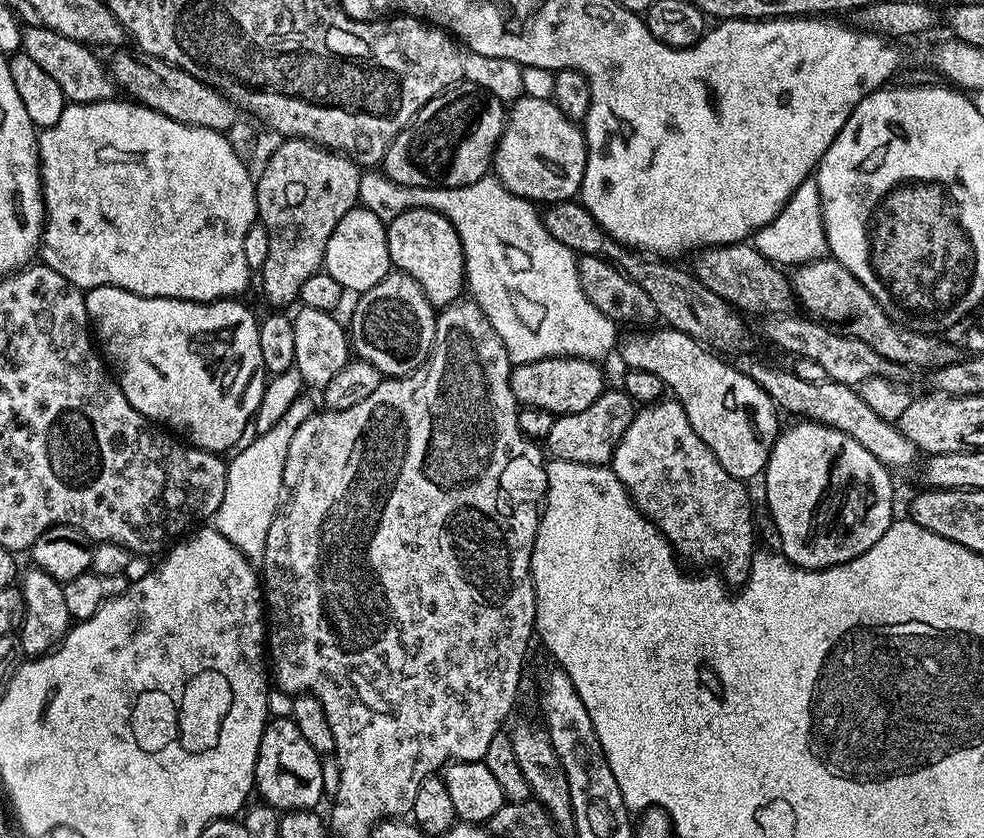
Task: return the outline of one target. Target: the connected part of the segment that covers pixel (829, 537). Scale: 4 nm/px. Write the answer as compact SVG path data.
M796 423L798 424L794 425L793 428L786 429L785 427L779 433L772 452L769 454L768 464L762 473L764 500L768 503L768 512L772 515L772 524L776 527L777 534L780 535L779 551L791 564L797 564L800 568L833 568L866 554L866 550L870 550L870 546L874 546L874 542L878 542L878 538L882 538L882 534L886 534L886 530L891 526L894 519L894 513L892 513L893 473L885 464L878 462L878 458L874 458L874 454L870 454L870 450L866 450L866 446L854 442L854 438L850 438L850 434L842 434L842 430L828 428L825 424Z

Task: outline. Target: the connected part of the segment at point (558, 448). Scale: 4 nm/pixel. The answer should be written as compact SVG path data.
M606 390L598 402L586 406L586 410L578 410L578 414L557 416L546 441L547 455L566 462L607 465L622 434L626 434L626 426L630 426L633 415L634 403L625 391Z

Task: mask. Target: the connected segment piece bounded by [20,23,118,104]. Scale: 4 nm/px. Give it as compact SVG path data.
M44 24L22 27L21 49L37 66L42 66L54 82L62 89L68 104L89 104L90 102L106 102L118 96L116 83L113 82L109 69L95 56L93 49L77 40L66 38L66 34L58 34L58 30L50 30Z

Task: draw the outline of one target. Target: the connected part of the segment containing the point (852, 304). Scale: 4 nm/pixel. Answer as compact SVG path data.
M825 258L801 264L791 269L790 279L793 297L799 307L801 304L805 308L801 309L809 317L827 324L829 328L835 328L837 332L845 332L850 338L858 338L858 342L866 342L866 346L878 350L878 354L890 362L934 370L961 359L962 352L959 352L961 349L957 345L936 334L915 332L890 319L874 294L870 294L870 290L866 290L866 286L862 286L862 282L858 282L858 278L854 278L854 274L842 266L842 262Z

